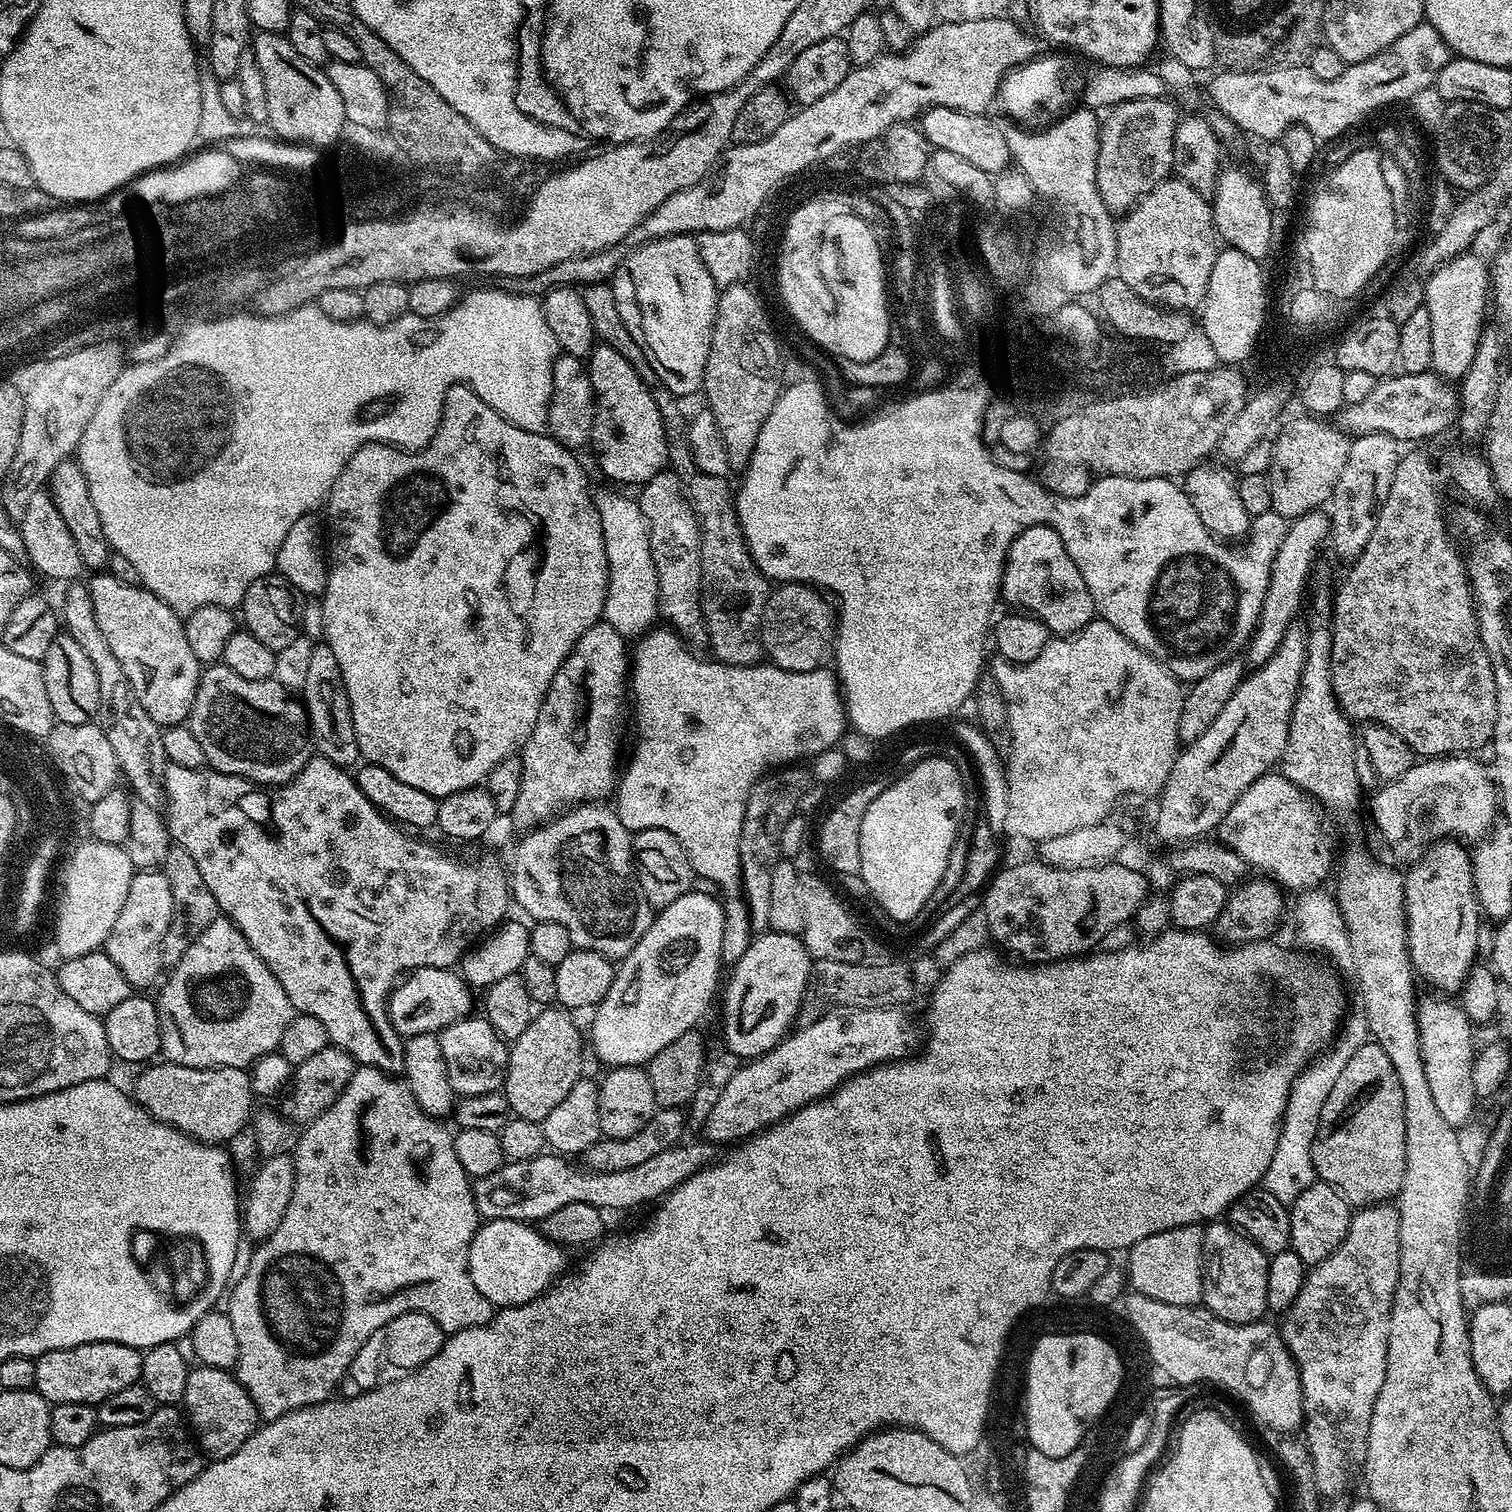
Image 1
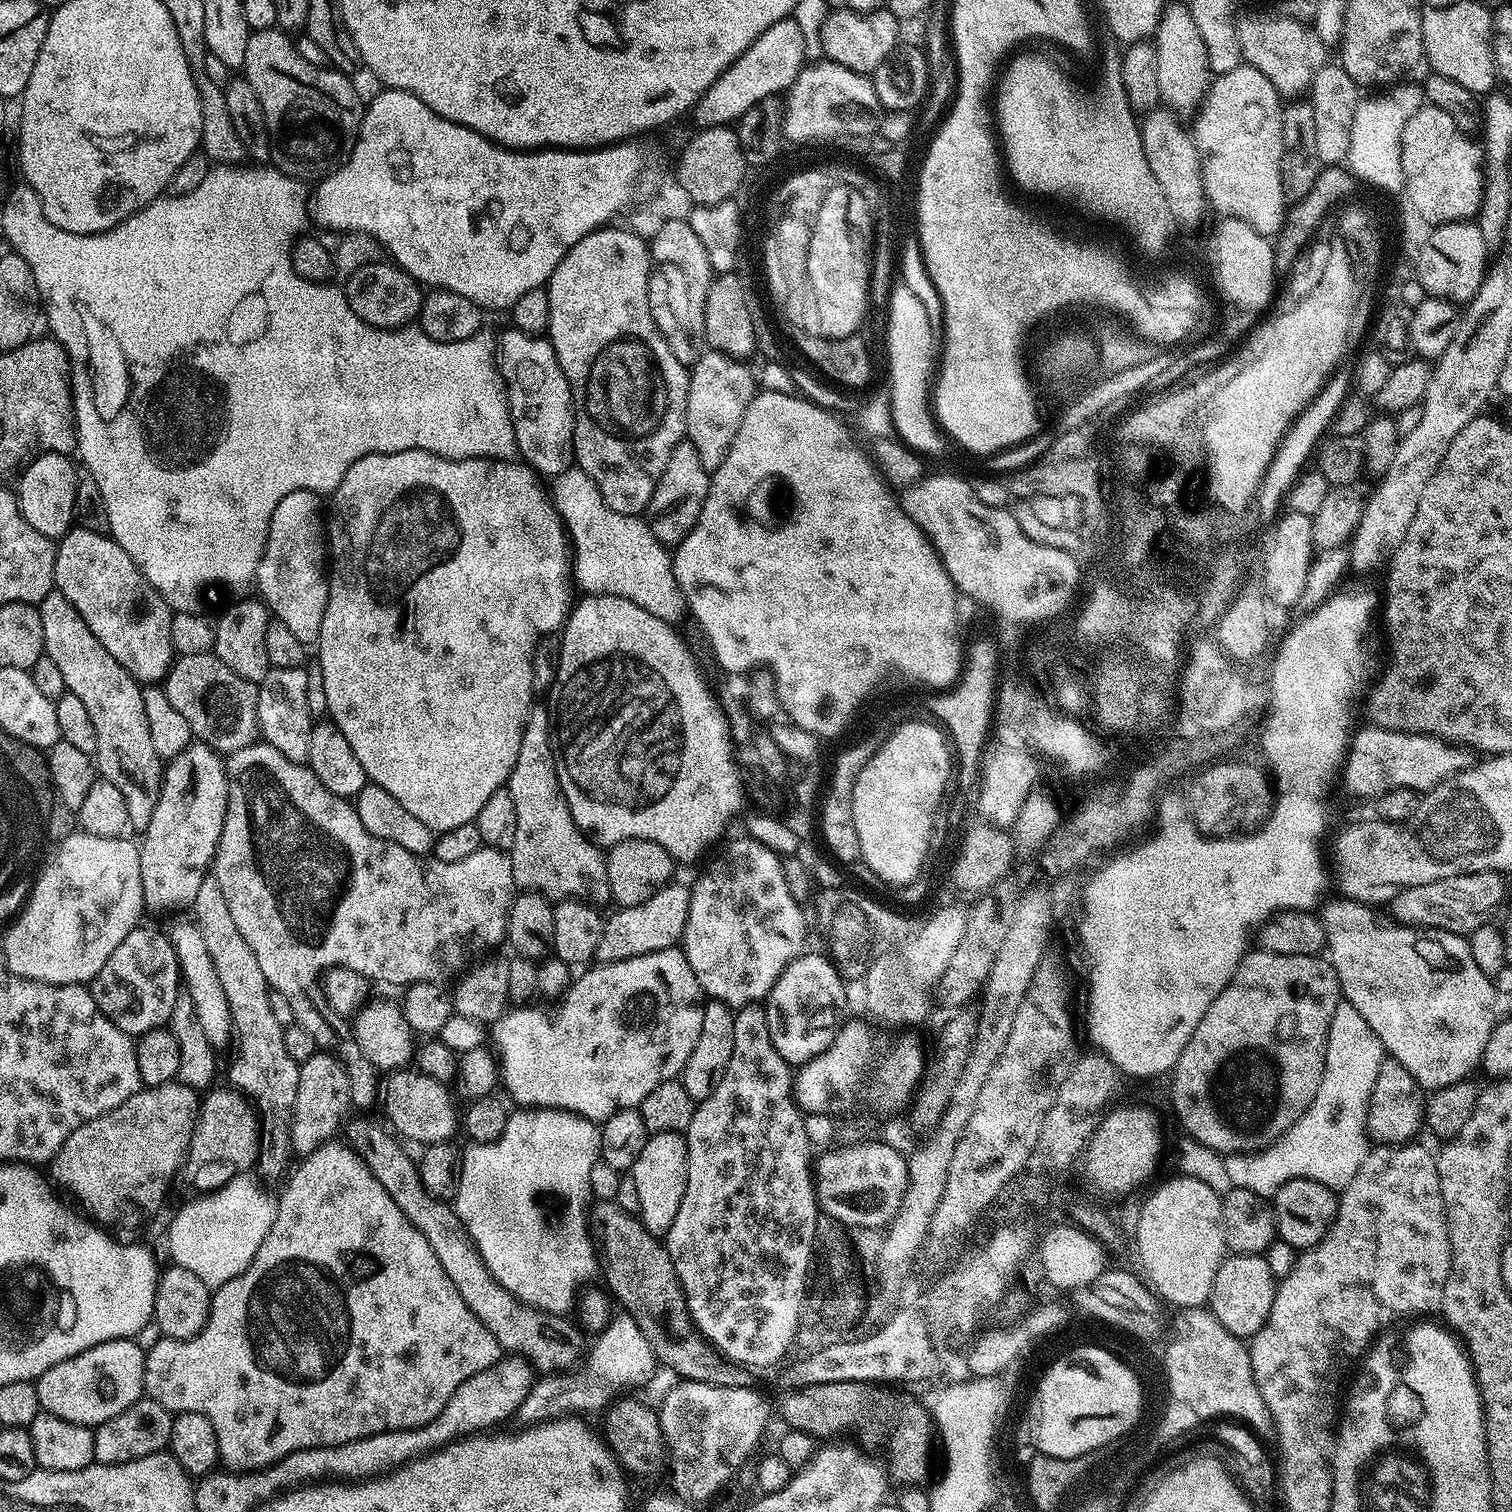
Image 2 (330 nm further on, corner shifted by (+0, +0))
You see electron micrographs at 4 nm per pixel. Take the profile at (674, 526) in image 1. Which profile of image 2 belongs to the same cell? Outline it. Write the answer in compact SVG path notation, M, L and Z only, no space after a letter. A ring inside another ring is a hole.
M686 438L678 441L670 454L670 462L666 462L662 478L658 478L658 486L650 498L646 513L652 526L652 533L657 536L661 544L665 546L681 544L686 534L694 530L702 514L702 506L706 502L709 479L710 473L702 466L698 450Z

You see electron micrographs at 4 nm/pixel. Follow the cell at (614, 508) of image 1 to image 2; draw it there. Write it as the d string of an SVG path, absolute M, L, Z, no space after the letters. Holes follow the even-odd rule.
M578 466L551 477L550 495L570 537L574 580L581 593L626 598L671 625L686 616L684 596L674 578L669 549L652 533L647 519L610 510L590 474Z

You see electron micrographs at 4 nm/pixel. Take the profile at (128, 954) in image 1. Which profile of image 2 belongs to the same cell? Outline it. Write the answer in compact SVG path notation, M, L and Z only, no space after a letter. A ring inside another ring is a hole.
M193 742L188 745L186 750L182 750L182 754L178 754L173 760L167 761L164 769L164 781L160 784L160 797L158 798L158 806L154 806L154 814L150 818L147 828L143 829L142 836L144 841L139 841L140 850L140 869L142 870L142 886L144 887L144 903L152 906L170 906L172 904L191 905L192 900L198 894L198 886L202 886L205 876L209 875L212 867L212 861L216 859L216 847L220 842L220 835L224 826L224 815L228 809L228 770L225 761L222 759L221 753L211 748L208 744Z

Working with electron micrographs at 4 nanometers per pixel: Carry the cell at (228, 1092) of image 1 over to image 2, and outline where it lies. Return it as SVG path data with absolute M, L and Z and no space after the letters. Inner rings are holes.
M179 1082L163 1084L157 1088L141 1087L122 1106L78 1126L70 1138L57 1150L50 1161L51 1179L61 1184L97 1225L105 1229L145 1227L146 1221L164 1203L168 1183L172 1175L181 1171L188 1155L190 1138L196 1125L196 1114L200 1111L197 1089Z

